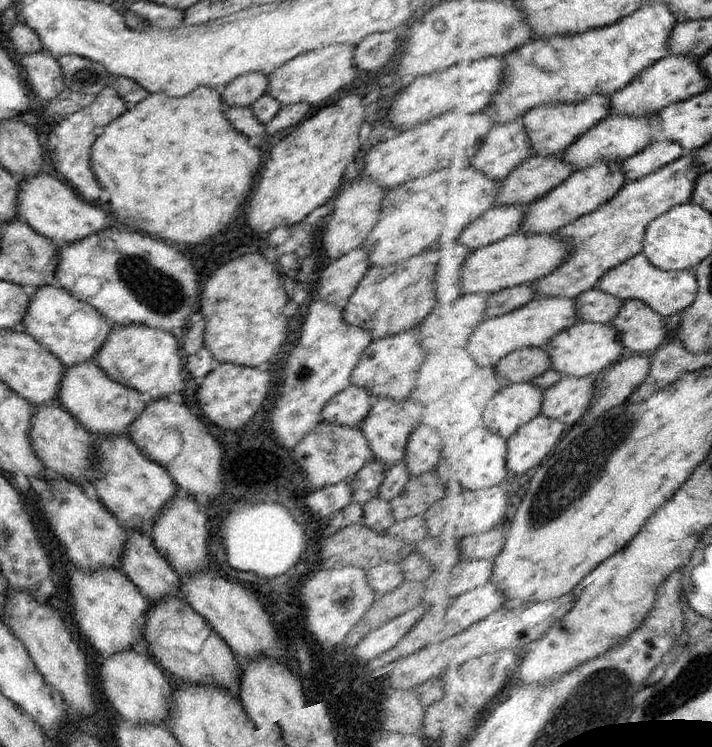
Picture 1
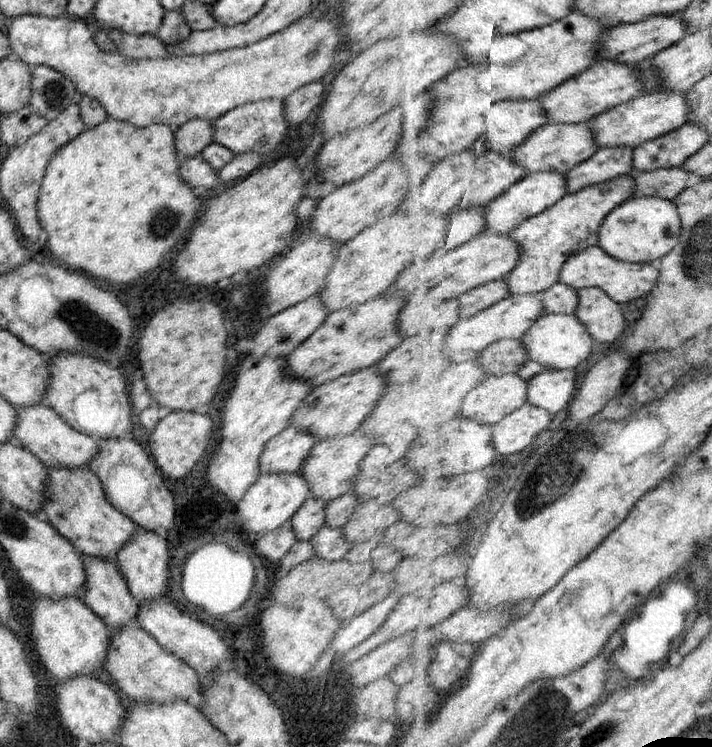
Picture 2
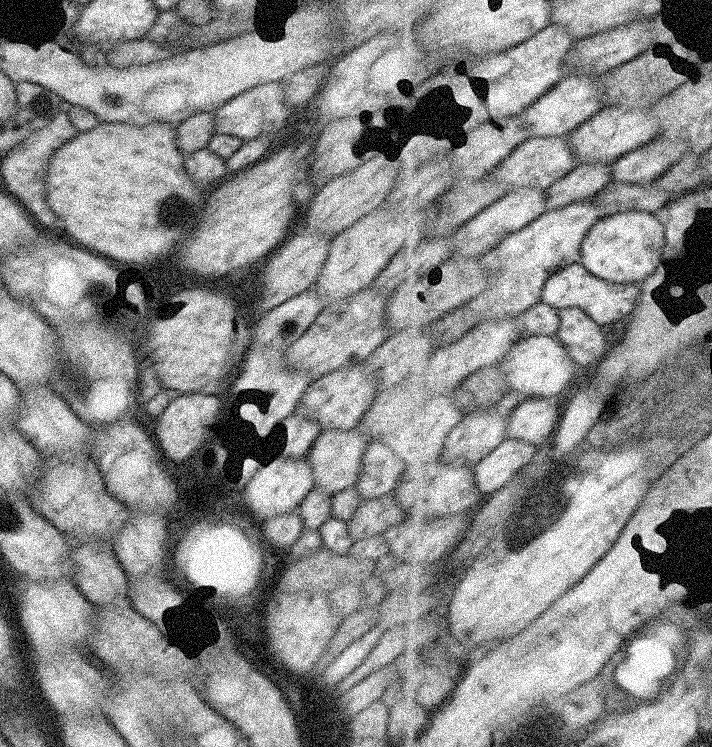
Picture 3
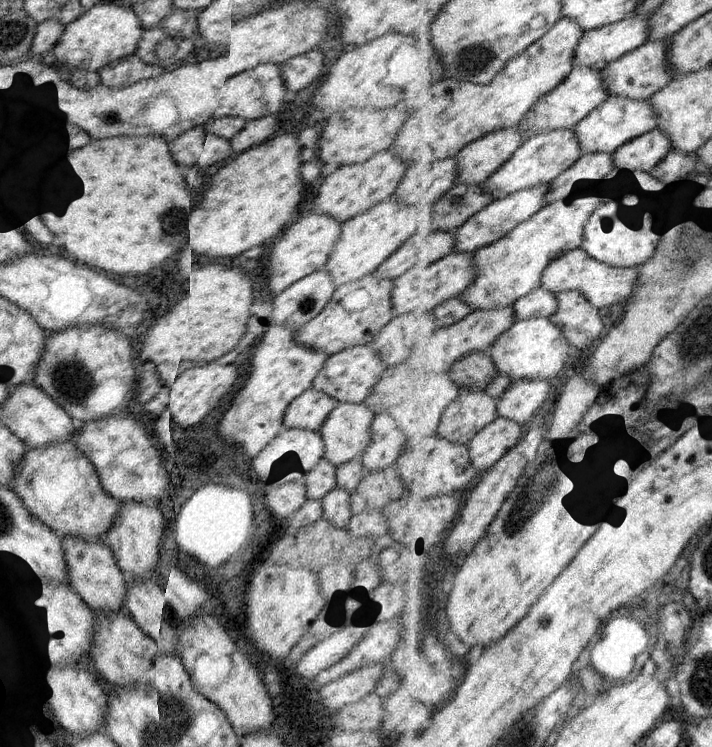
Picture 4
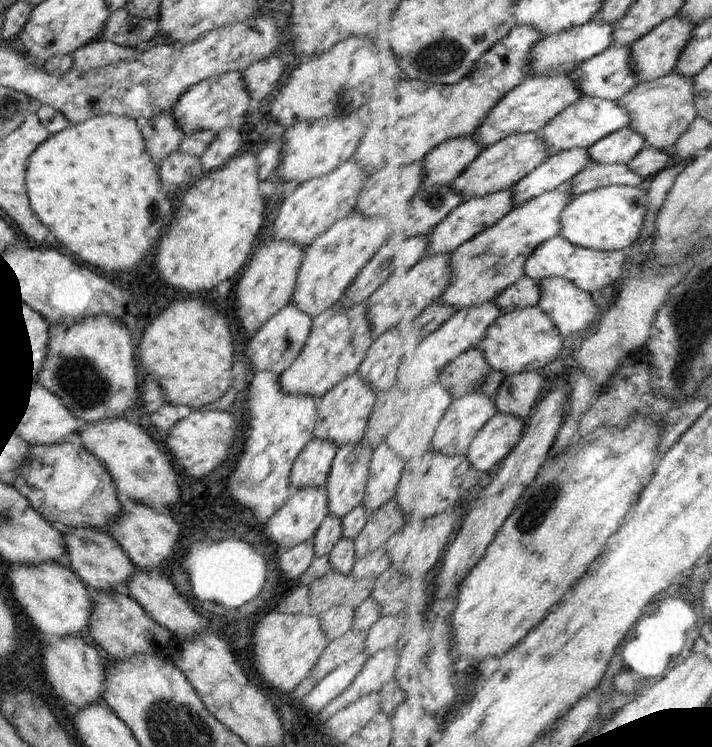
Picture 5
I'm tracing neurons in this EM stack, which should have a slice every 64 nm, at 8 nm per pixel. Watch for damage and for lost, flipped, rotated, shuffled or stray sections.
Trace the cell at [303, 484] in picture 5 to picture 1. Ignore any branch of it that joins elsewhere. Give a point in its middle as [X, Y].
[348, 410]

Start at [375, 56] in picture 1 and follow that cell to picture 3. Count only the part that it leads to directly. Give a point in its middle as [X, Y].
[299, 89]

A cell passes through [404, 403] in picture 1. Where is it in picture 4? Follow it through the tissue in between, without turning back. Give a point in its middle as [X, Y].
[347, 434]

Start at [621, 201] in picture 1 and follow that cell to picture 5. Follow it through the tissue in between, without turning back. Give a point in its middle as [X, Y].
[486, 266]

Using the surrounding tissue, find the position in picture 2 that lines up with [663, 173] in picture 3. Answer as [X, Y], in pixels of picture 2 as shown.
[680, 163]

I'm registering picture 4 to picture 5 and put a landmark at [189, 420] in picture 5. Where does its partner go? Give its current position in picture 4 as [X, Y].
[186, 374]

